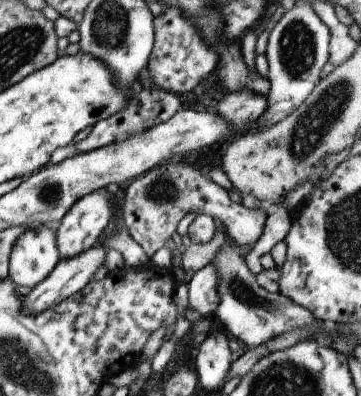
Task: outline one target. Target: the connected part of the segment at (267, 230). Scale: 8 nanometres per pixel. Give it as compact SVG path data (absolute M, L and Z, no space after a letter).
M280 206L268 211L259 240L257 240L250 253L244 258L247 268L253 275L256 276L264 270L261 266L260 258L264 254L270 253L272 248L287 236L293 222L290 216L291 212Z

